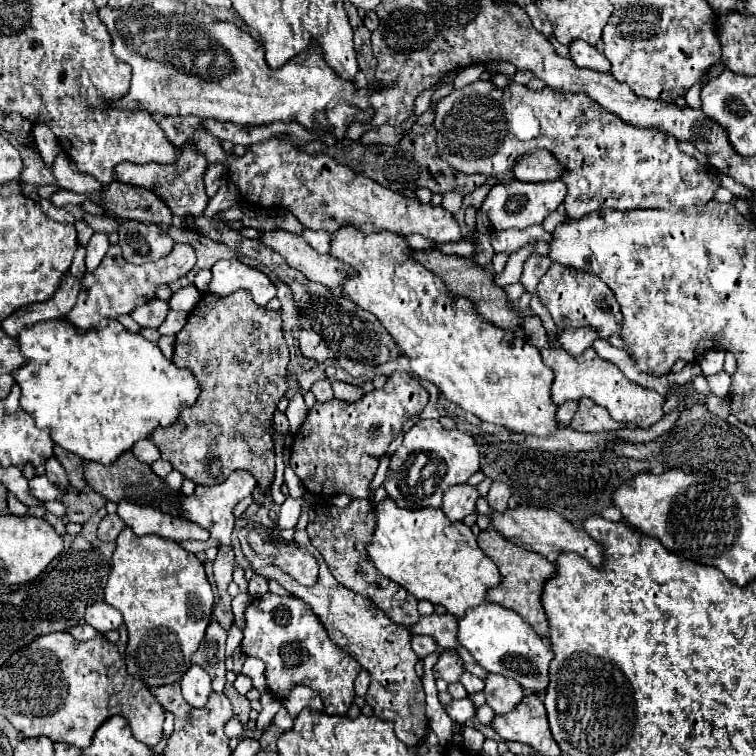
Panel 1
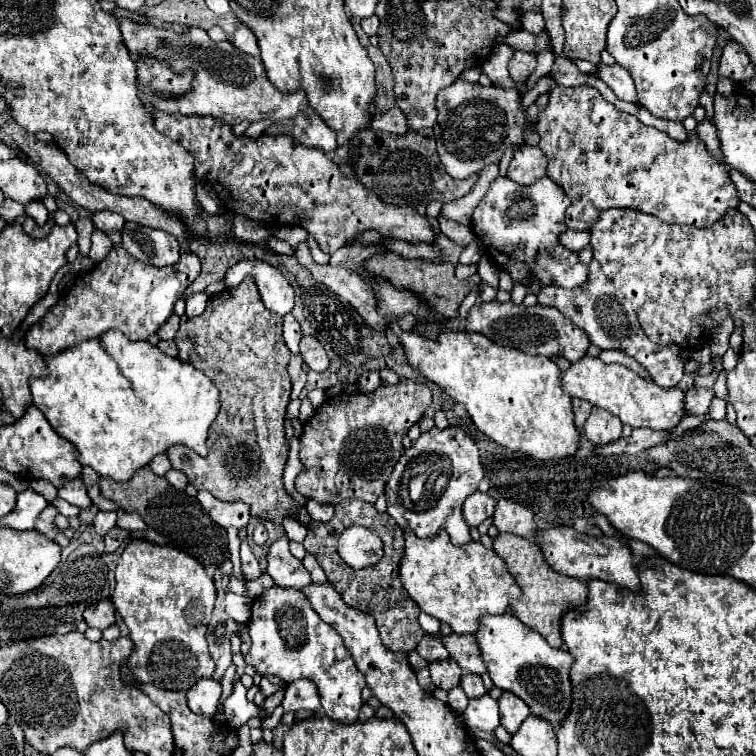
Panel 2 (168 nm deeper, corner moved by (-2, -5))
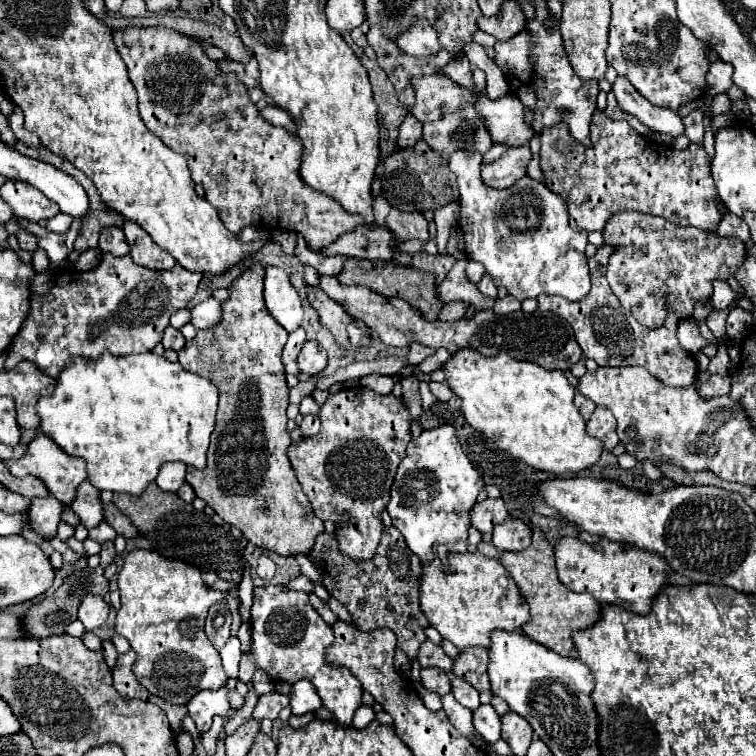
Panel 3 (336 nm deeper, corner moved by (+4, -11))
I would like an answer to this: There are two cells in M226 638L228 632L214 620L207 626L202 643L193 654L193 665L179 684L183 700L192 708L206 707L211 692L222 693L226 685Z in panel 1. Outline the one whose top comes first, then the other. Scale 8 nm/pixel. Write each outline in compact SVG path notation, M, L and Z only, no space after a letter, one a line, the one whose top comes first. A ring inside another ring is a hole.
M214 620L207 626L202 643L193 654L193 664L206 671L212 680L212 689L222 693L226 685L226 638L228 632Z
M193 664L179 681L183 700L192 708L206 707L213 692L211 683L210 675L197 664Z

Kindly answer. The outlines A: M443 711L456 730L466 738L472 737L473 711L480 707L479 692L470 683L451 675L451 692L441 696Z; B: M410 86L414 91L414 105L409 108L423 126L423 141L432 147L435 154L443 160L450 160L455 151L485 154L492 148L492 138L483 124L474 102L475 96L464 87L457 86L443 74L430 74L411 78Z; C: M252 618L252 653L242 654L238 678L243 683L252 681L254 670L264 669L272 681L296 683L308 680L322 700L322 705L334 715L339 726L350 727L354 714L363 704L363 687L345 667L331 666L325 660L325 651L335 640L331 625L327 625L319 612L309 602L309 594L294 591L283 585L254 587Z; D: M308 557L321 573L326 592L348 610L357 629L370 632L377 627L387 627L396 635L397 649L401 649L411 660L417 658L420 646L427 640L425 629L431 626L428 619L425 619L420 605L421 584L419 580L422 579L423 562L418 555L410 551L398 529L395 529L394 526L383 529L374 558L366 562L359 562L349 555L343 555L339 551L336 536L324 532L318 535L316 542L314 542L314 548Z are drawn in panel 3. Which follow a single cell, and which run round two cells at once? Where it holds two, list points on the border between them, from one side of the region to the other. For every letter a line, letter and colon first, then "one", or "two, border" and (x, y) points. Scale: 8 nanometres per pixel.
A: two, border (451, 691), (451, 694), (458, 702), (472, 711)
B: one
C: one
D: one

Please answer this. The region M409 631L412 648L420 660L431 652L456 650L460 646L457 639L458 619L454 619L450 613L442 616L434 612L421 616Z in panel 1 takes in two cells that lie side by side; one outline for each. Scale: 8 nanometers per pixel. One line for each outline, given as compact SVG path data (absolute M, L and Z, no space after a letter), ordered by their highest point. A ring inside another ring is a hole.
M434 612L421 616L409 631L411 635L430 636L440 650L456 650L460 646L457 639L458 619L454 619L450 613L442 616Z
M412 635L411 645L420 660L431 654L431 652L440 650L434 639L425 635Z

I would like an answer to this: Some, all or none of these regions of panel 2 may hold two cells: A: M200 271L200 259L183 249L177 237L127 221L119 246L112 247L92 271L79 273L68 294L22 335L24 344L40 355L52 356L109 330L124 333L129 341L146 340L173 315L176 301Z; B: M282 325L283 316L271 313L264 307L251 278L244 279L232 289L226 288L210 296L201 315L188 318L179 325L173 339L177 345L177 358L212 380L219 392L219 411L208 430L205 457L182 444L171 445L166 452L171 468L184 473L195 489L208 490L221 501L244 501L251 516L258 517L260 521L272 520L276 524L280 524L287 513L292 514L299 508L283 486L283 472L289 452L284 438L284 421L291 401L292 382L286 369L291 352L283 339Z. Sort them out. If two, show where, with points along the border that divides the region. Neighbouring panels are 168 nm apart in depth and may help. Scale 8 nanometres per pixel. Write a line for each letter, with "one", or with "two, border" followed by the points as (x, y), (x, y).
A: two, border (118, 246), (121, 246), (137, 260), (157, 267), (174, 264), (179, 259), (182, 248)
B: one

